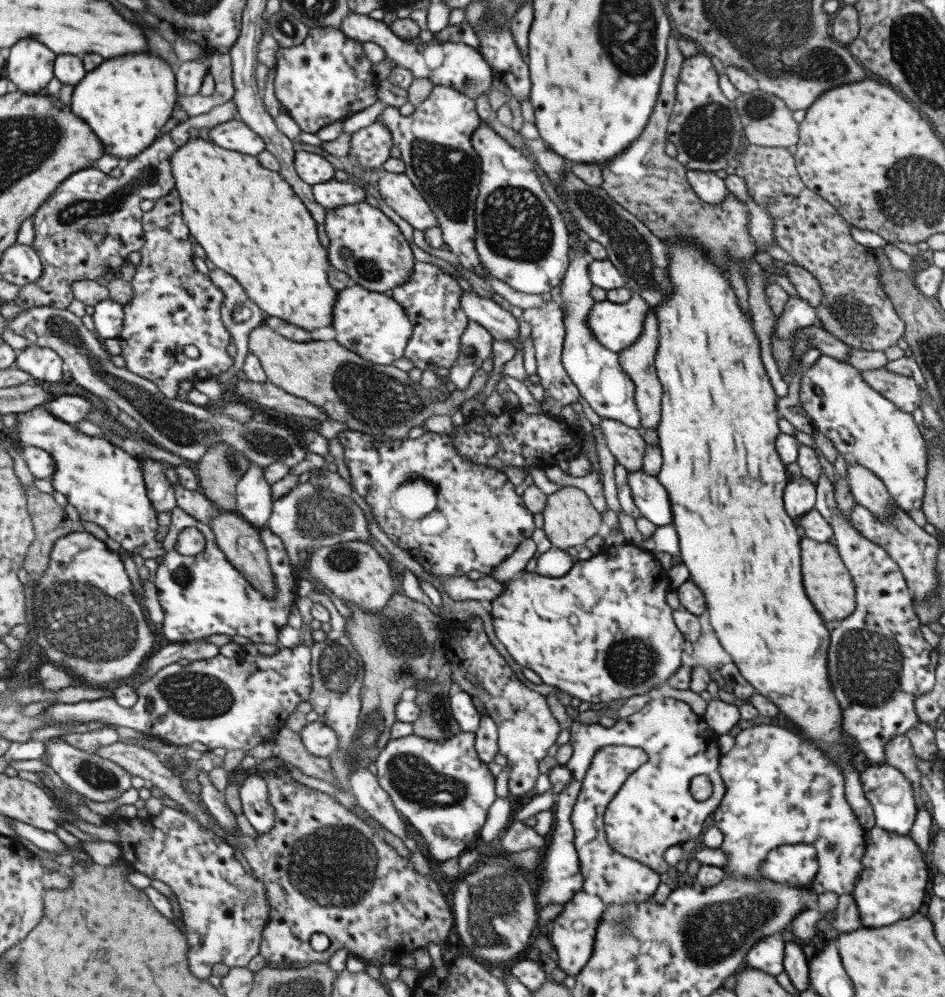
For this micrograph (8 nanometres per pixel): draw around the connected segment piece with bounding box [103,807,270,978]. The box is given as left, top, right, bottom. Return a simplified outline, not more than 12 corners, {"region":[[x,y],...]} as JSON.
{"region":[[179,809],[105,817],[130,870],[180,905],[189,972],[244,967],[265,885]]}

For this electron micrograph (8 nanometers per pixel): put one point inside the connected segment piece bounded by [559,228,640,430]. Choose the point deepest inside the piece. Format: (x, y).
(594, 370)

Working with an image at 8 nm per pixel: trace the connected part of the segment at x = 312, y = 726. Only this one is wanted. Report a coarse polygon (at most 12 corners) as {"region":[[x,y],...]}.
{"region":[[318,721],[298,735],[313,756],[327,757],[337,749],[336,734]]}

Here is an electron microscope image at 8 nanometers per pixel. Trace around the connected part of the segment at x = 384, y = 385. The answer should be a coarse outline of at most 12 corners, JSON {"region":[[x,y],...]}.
{"region":[[248,334],[271,384],[329,420],[404,439],[451,417],[490,377],[444,400],[335,339]]}

